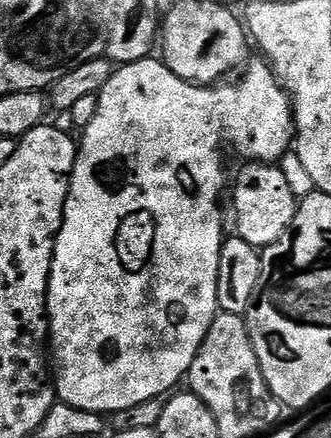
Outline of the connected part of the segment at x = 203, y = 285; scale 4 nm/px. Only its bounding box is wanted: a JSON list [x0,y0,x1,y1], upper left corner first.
[48,58,294,414]

